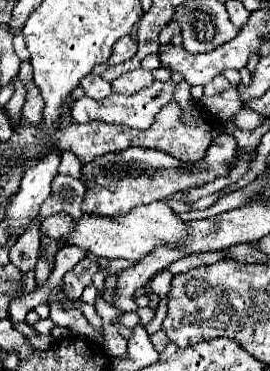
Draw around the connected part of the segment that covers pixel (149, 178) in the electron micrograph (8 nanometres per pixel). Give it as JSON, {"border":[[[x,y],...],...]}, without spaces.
{"border":[[[219,135],[207,149],[207,155],[201,161],[179,161],[157,149],[129,147],[125,151],[101,155],[93,163],[83,165],[83,173],[89,181],[89,189],[83,201],[83,211],[89,215],[107,215],[123,217],[137,205],[151,201],[161,201],[177,191],[189,187],[201,187],[219,175],[225,177],[235,167],[235,139],[231,135]]]}

